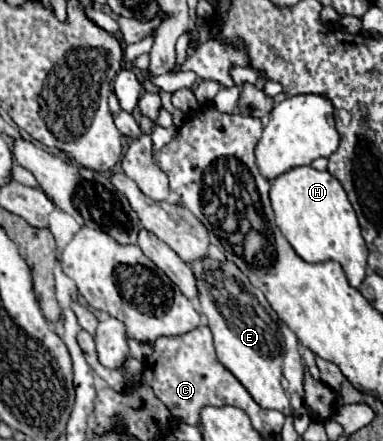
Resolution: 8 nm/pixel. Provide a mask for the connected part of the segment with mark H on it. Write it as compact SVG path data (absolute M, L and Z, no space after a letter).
M297 166L271 180L269 198L275 212L275 224L293 250L305 262L339 262L349 284L359 288L367 276L367 246L341 182L327 170L319 172L313 166Z

